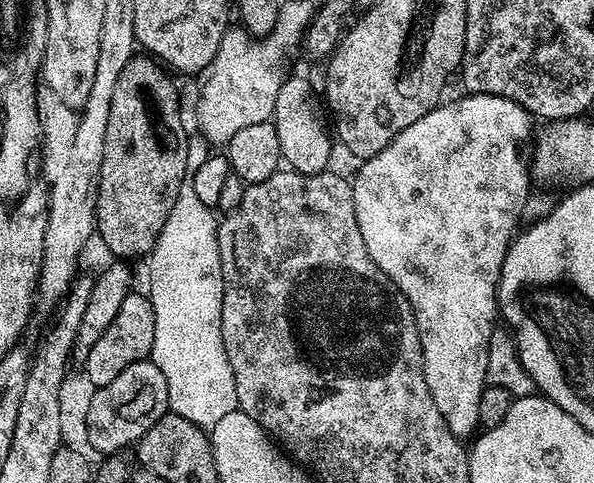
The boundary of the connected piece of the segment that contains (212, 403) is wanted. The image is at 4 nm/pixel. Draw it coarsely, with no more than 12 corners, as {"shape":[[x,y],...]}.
{"shape":[[185,179],[148,255],[150,358],[170,410],[237,410],[220,332],[218,222]]}

